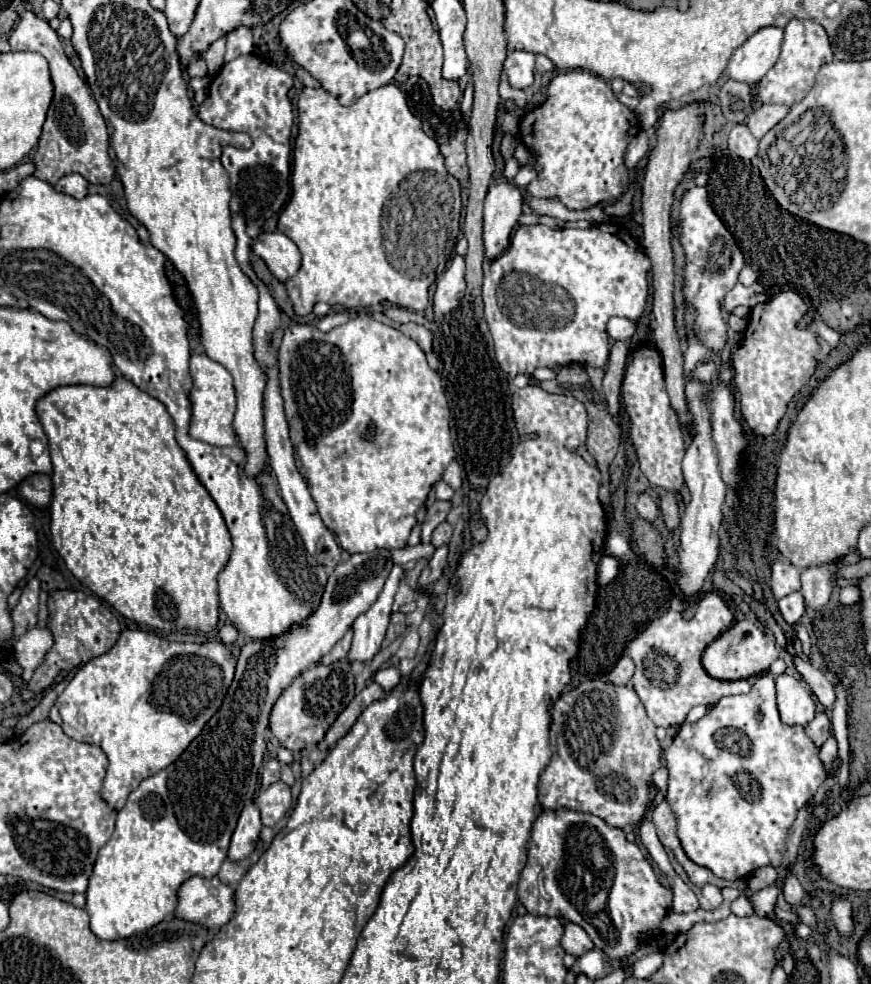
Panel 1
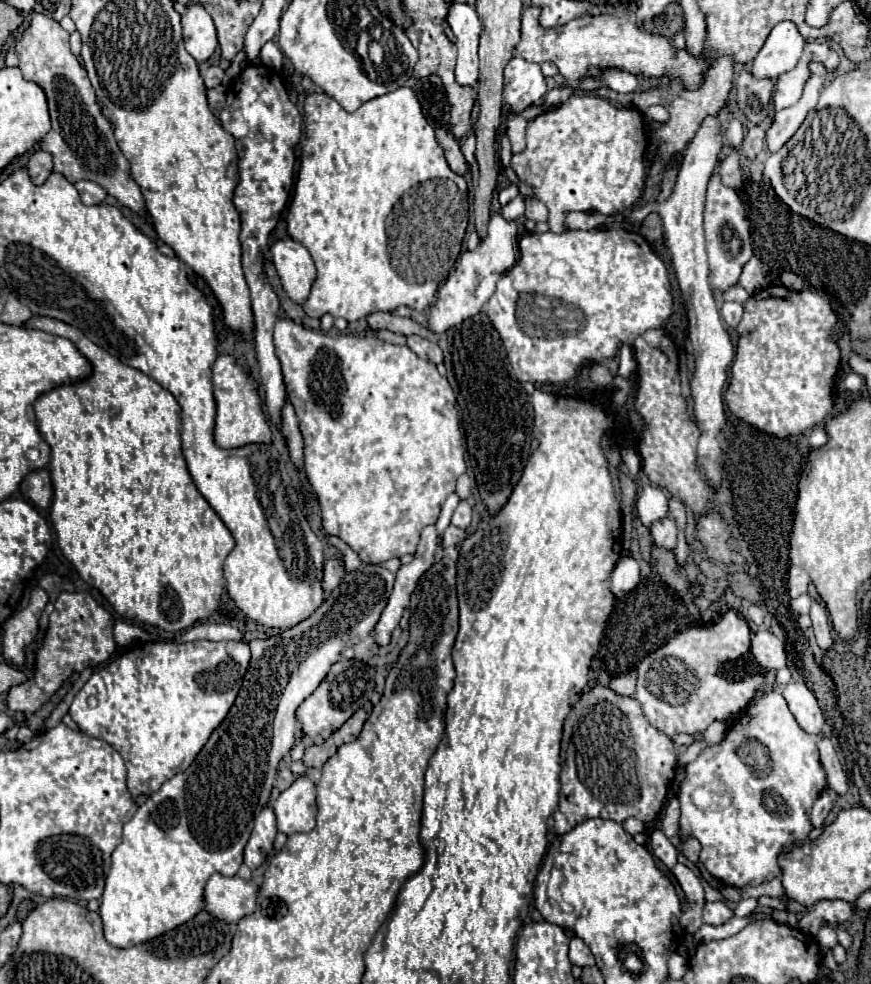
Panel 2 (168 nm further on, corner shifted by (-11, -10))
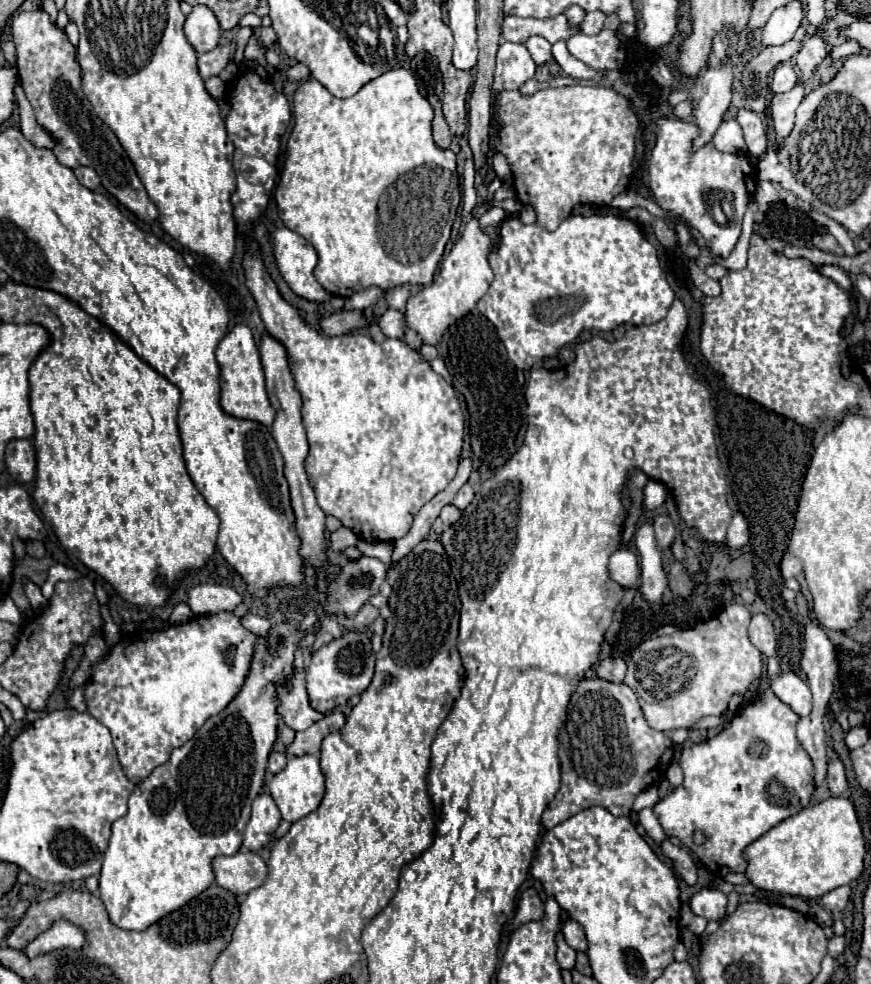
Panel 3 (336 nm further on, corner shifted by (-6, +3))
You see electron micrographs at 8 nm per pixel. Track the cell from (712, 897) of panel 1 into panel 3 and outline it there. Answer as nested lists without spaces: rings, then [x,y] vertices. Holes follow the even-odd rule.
[[[705,888],[691,898],[689,906],[697,916],[703,916],[707,920],[719,920],[725,914],[727,896],[717,888]]]

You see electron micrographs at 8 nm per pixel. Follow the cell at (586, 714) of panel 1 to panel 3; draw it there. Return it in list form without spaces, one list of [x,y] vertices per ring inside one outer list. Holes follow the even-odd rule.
[[[601,678],[581,680],[567,706],[567,720],[559,730],[559,762],[561,762],[561,788],[555,800],[541,816],[541,824],[549,830],[573,814],[589,808],[603,806],[613,816],[629,816],[633,800],[647,790],[653,780],[661,778],[671,764],[673,742],[667,734],[655,732],[643,718],[635,692],[627,684],[615,684]]]

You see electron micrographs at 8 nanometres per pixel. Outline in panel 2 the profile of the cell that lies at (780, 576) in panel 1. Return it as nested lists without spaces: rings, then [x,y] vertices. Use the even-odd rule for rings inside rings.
[[[792,565],[788,571],[788,593],[790,593],[790,597],[798,597],[798,595],[806,593],[808,583],[810,583],[808,573],[802,567]]]

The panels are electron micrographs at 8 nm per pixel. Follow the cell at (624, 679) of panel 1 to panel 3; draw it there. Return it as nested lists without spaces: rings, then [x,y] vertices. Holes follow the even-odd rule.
[[[605,658],[597,668],[597,676],[609,682],[623,682],[625,672],[627,672],[627,664],[623,658]]]

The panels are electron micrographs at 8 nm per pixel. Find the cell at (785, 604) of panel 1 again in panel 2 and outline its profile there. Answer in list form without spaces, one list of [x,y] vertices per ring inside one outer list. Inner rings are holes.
[[[800,595],[800,597],[796,597],[796,599],[790,601],[790,607],[792,607],[792,611],[796,615],[802,615],[802,613],[808,613],[810,611],[810,603],[812,603],[810,595]]]

